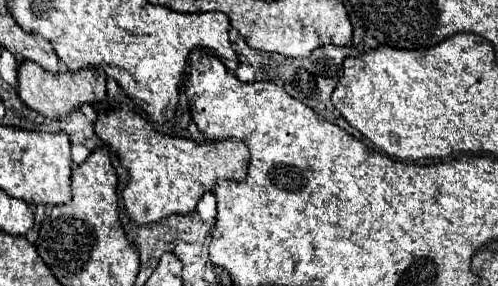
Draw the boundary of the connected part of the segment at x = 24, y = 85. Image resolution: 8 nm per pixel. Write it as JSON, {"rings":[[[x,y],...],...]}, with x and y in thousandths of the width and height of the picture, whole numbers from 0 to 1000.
{"rings":[[[40,217],[36,231],[36,336],[76,399],[129,420],[145,392],[161,385],[165,364],[193,364],[213,343],[213,259],[205,238],[173,238],[165,252],[120,252],[116,266],[92,252],[68,217]]]}

